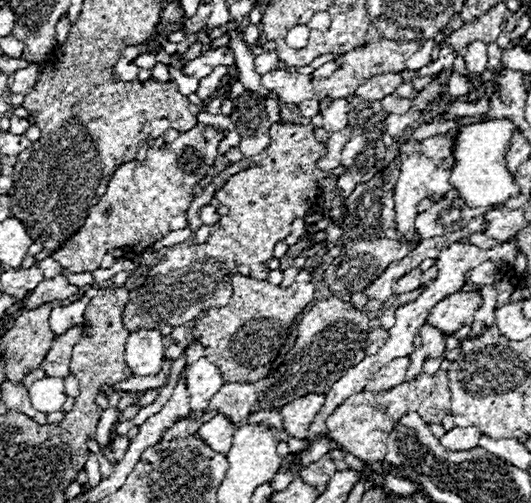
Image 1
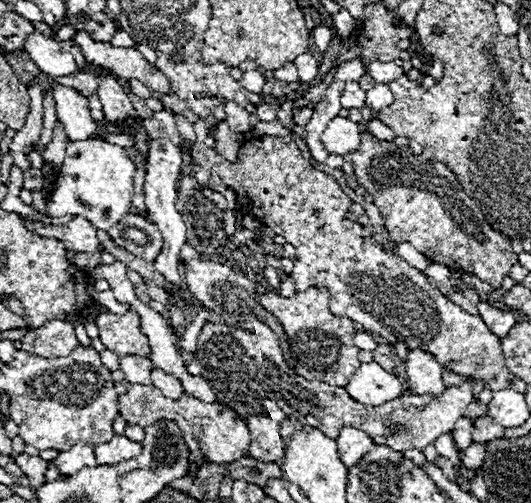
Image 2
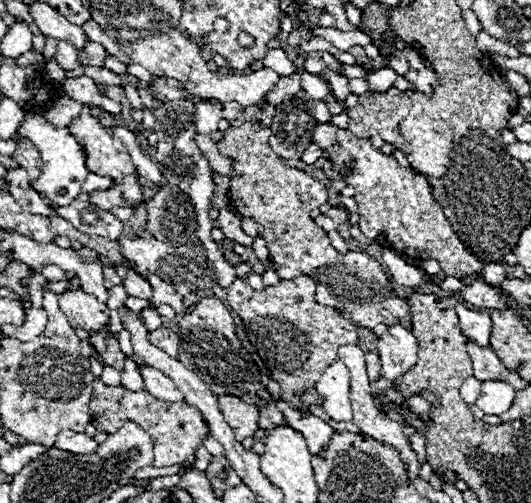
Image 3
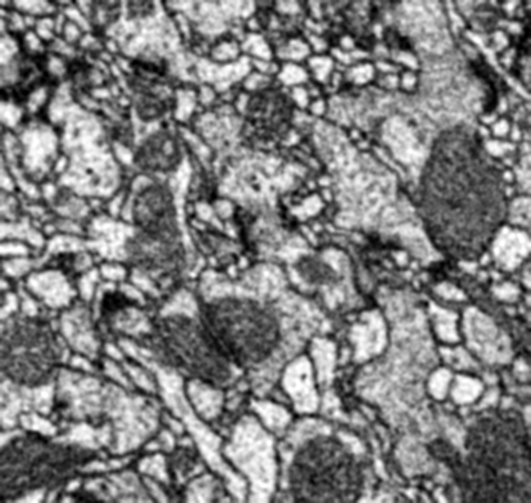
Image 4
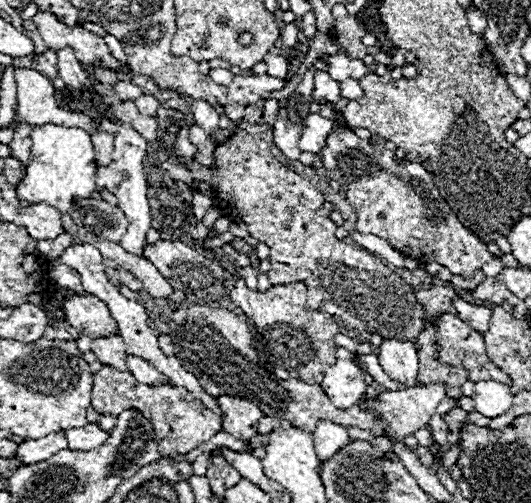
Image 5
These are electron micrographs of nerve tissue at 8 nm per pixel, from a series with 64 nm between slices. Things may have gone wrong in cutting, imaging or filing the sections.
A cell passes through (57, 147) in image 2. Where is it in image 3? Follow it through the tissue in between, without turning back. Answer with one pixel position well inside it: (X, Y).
(27, 156)

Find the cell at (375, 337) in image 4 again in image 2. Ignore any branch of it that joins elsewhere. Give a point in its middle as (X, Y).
(425, 375)

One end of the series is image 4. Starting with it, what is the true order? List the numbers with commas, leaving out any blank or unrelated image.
4, 3, 1, 5, 2

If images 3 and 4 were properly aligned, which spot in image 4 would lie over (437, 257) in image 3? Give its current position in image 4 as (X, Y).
(409, 249)

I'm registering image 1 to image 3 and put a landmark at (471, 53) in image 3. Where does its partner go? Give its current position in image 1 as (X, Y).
(71, 50)

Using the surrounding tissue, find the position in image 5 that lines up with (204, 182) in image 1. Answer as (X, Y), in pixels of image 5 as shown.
(338, 185)

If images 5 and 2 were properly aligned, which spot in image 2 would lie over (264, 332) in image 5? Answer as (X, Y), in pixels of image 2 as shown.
(288, 334)

